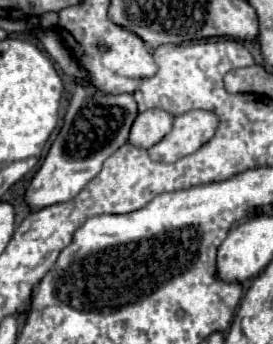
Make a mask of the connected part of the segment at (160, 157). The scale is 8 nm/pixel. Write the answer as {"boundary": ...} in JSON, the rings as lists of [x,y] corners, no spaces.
{"boundary":[[[188,111],[184,115],[174,117],[172,131],[148,149],[152,161],[158,163],[174,163],[186,155],[192,155],[206,141],[214,137],[218,127],[218,117],[210,111]]]}

